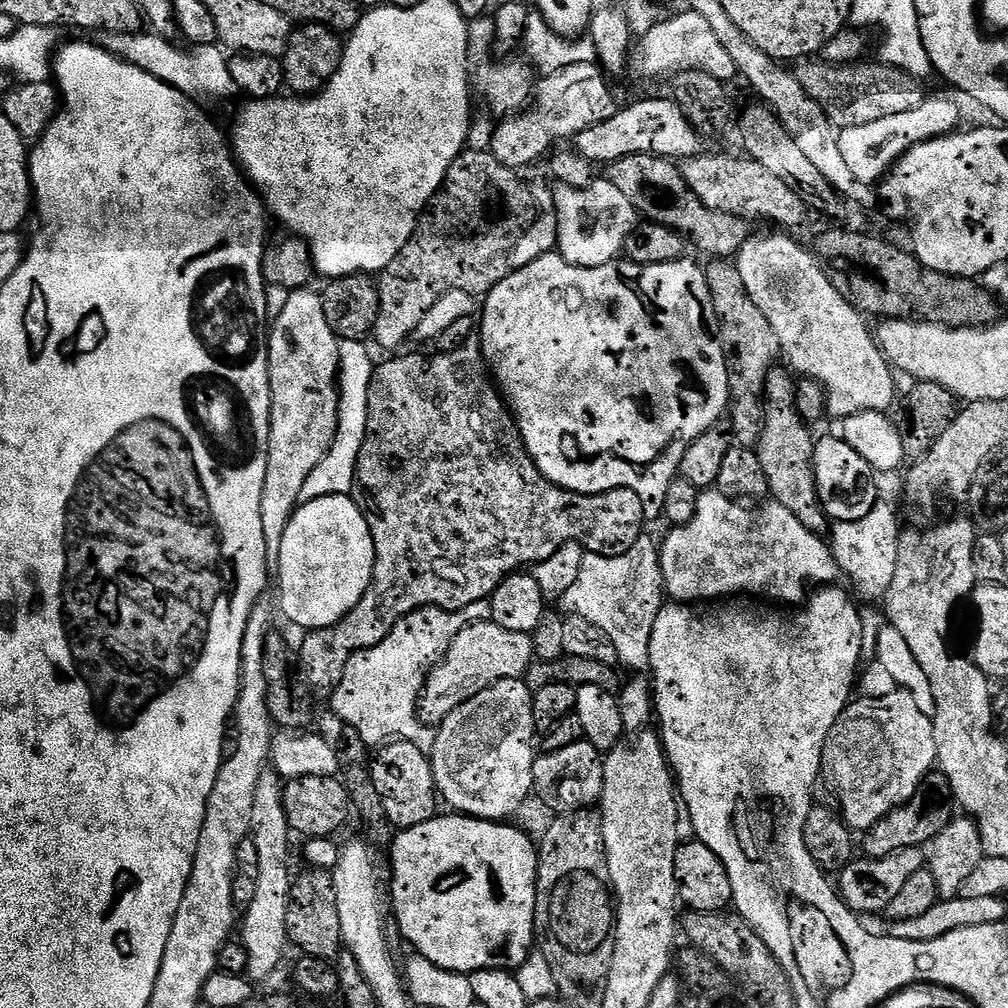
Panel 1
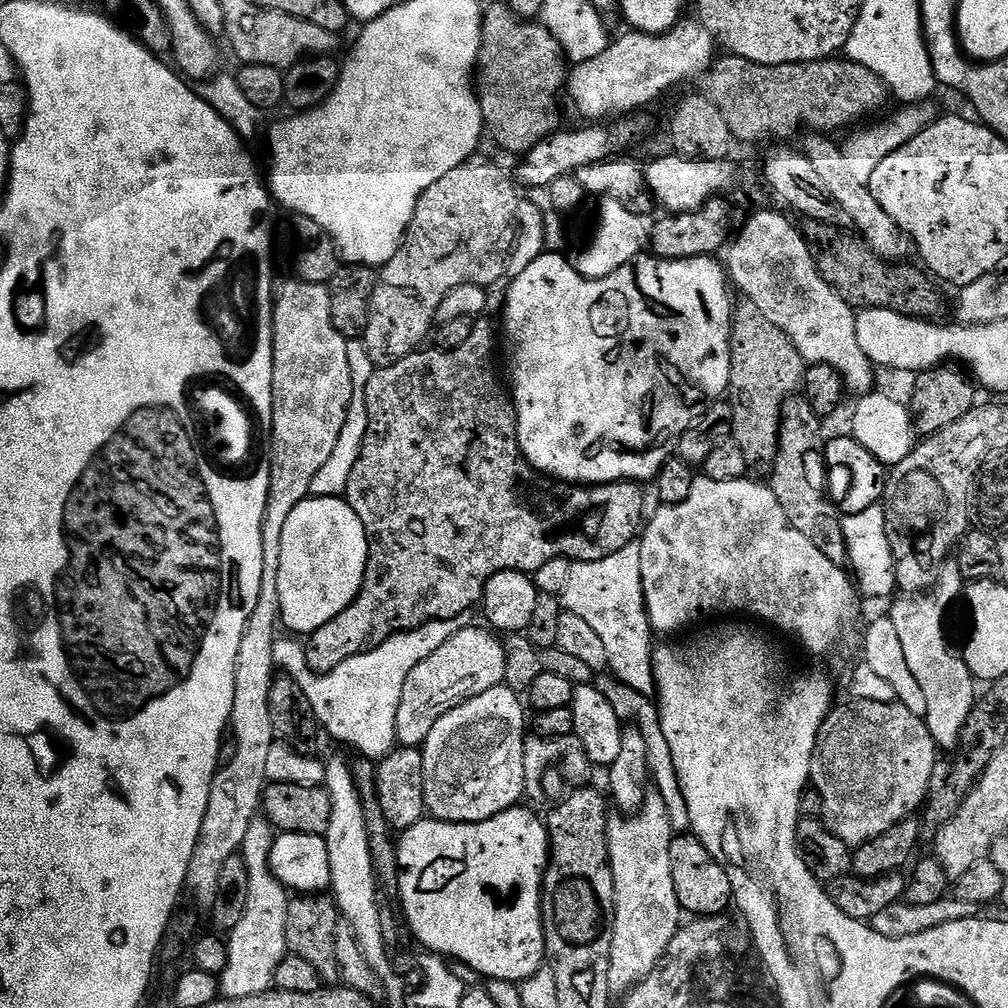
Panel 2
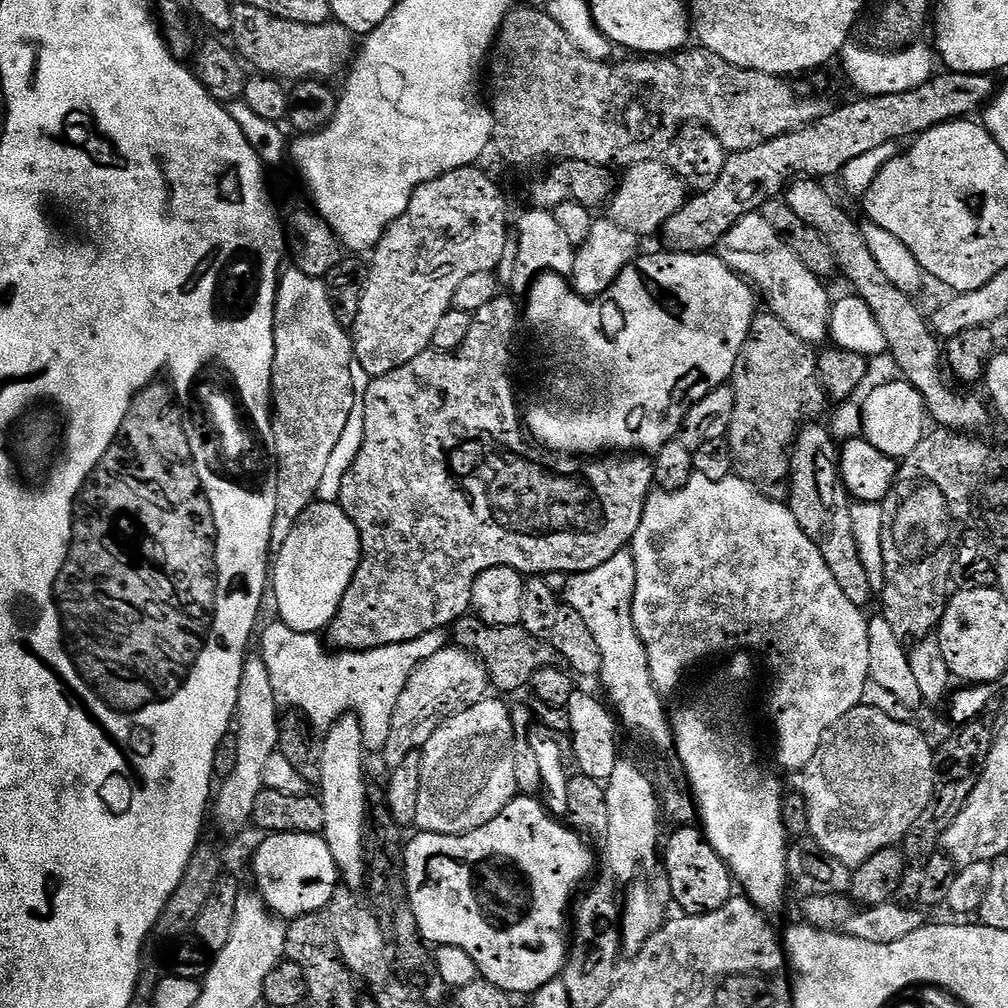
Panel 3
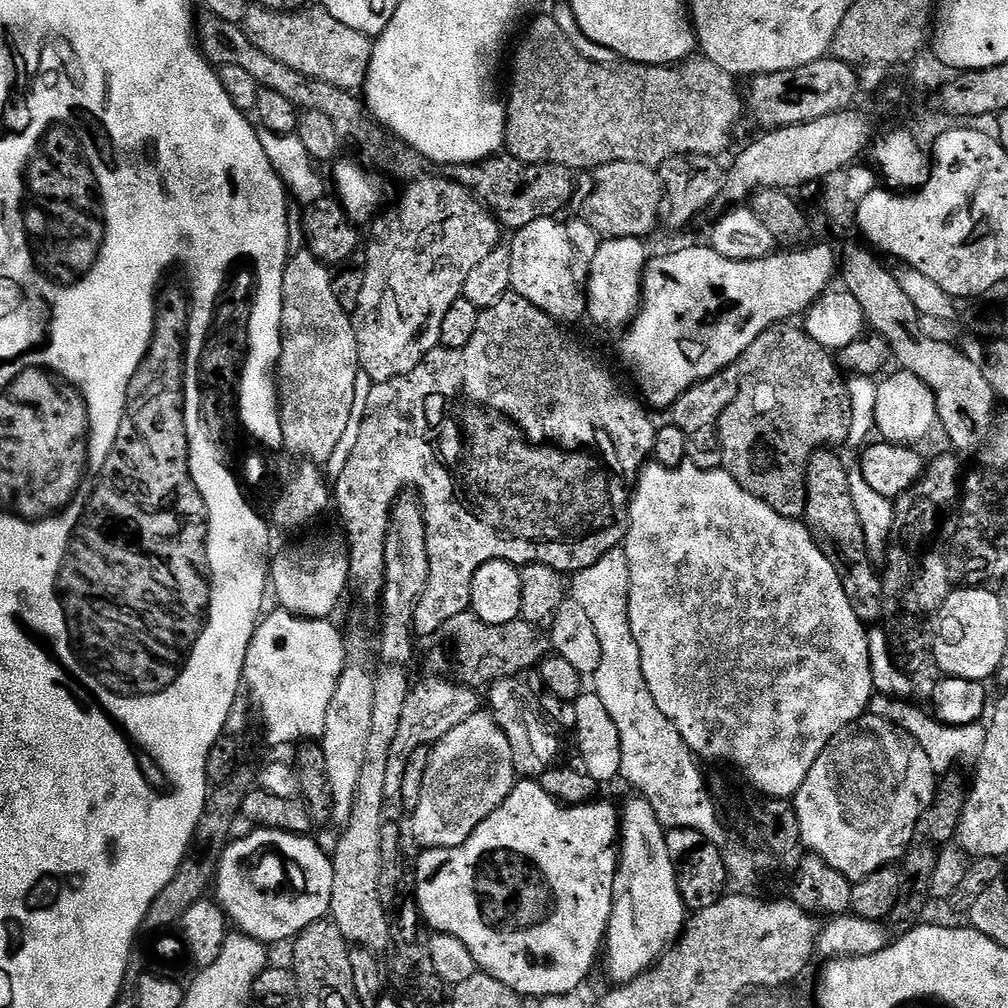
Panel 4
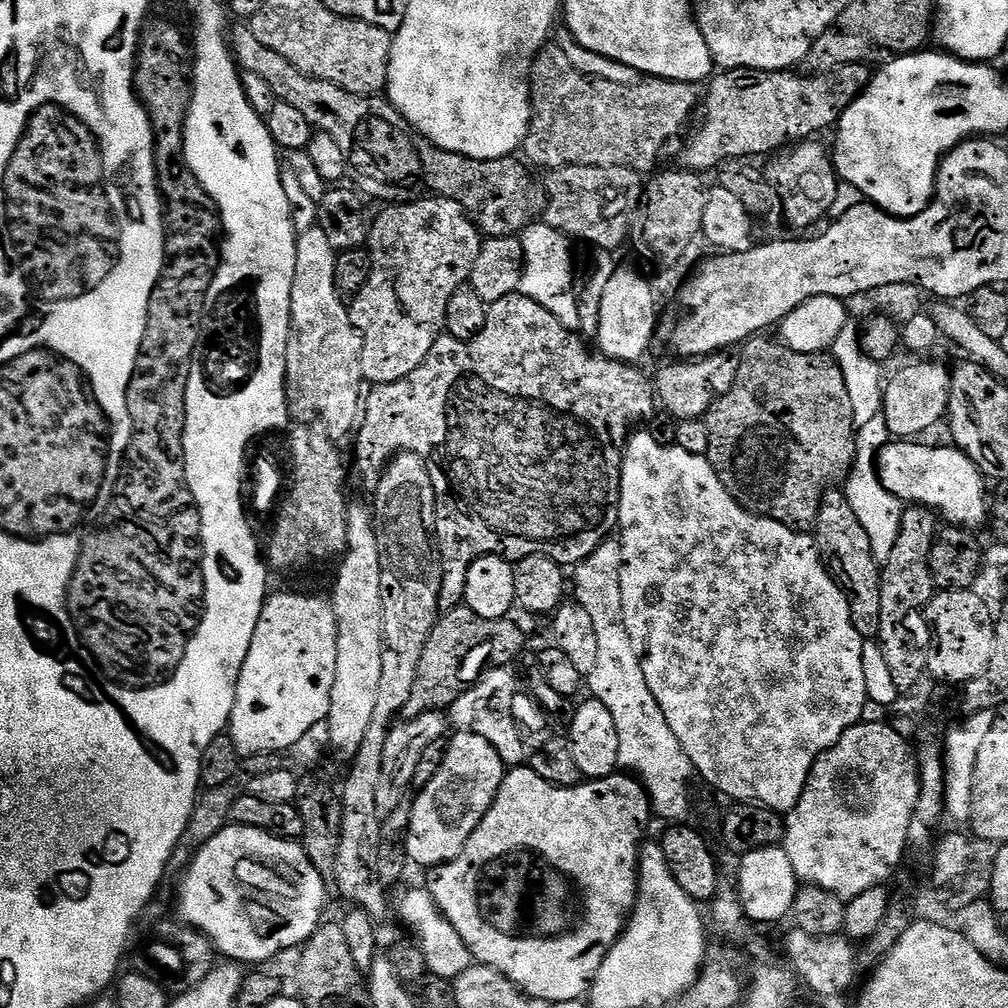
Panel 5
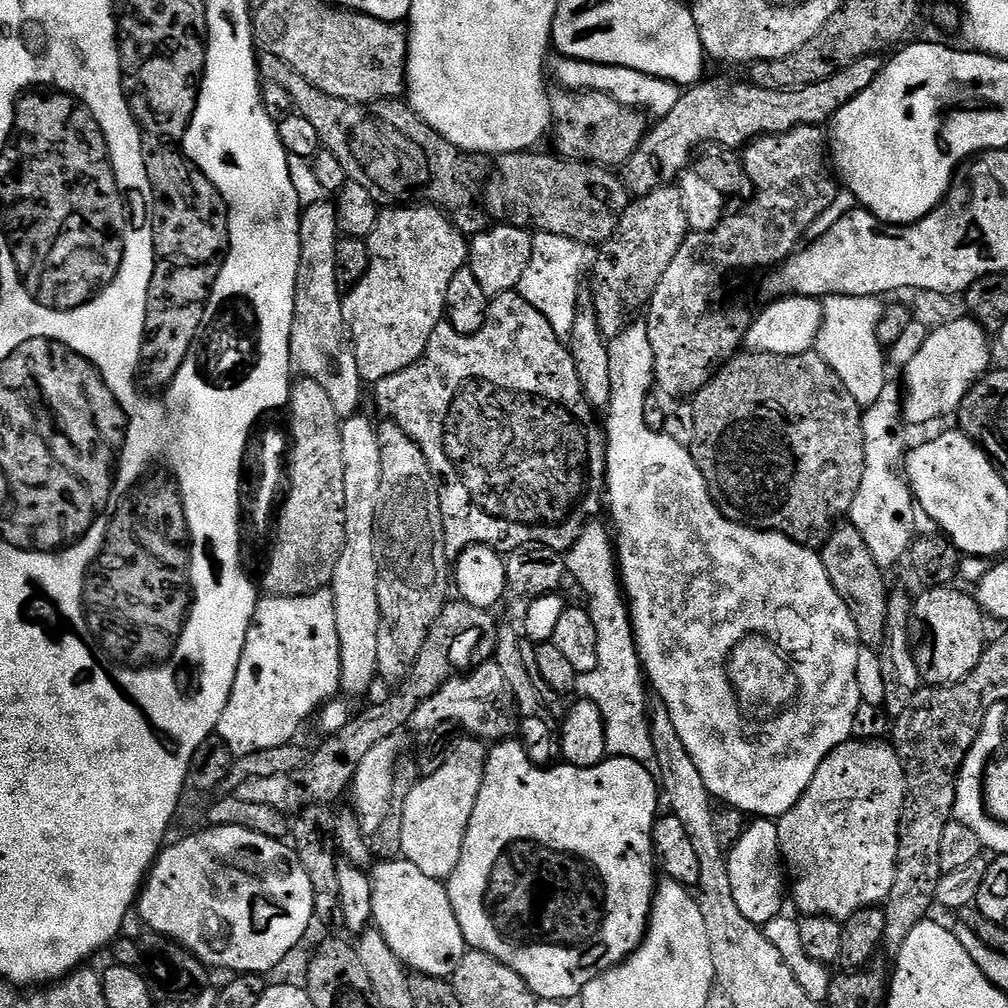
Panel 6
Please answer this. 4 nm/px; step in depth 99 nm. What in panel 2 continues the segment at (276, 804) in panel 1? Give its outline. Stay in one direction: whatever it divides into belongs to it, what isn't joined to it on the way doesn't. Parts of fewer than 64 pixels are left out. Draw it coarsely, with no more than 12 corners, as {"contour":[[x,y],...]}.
{"contour":[[269,820],[250,822],[239,855],[248,893],[227,937],[218,988],[250,998],[289,955],[289,889],[270,854]]}

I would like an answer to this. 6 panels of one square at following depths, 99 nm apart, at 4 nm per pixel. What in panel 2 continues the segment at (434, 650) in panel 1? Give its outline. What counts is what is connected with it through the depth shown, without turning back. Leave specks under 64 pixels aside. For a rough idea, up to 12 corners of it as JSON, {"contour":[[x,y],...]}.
{"contour":[[472,612],[399,632],[333,672],[296,638],[274,662],[327,735],[379,762],[397,747],[410,670]]}

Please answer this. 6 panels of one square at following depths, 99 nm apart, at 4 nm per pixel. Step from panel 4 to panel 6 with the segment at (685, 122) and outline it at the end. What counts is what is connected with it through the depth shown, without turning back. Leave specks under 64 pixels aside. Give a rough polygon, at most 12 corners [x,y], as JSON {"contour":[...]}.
{"contour":[[549,91],[569,162],[619,169],[650,128],[601,92]]}

